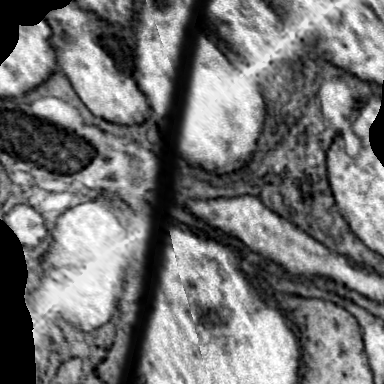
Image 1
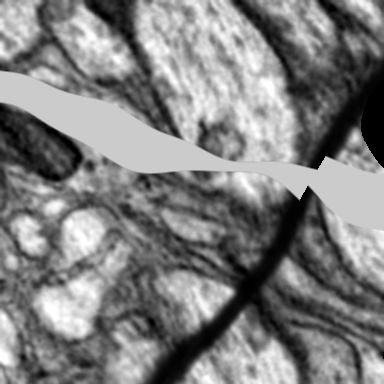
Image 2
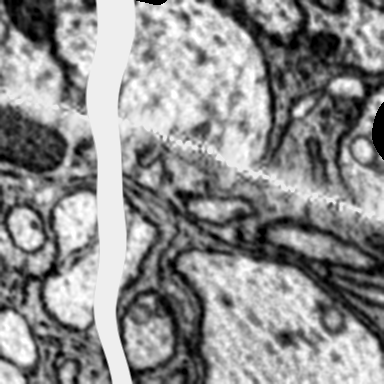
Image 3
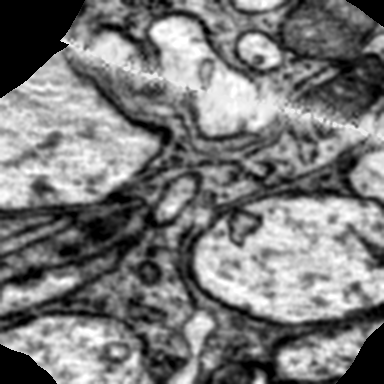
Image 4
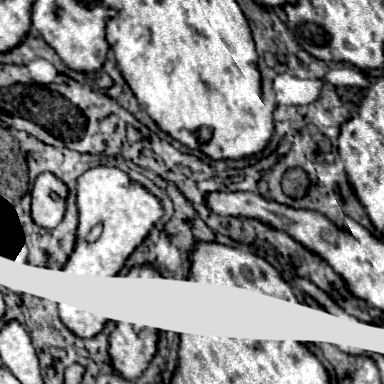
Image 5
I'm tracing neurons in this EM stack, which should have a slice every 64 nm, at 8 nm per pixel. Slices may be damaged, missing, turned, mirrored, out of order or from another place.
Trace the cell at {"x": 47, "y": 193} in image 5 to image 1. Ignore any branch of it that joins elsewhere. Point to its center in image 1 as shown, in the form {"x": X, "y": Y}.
{"x": 27, "y": 227}

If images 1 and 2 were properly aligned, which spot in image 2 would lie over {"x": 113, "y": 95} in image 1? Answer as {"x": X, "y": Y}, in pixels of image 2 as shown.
{"x": 109, "y": 58}

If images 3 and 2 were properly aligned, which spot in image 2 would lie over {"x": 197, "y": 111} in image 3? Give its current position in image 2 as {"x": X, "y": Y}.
{"x": 219, "y": 116}

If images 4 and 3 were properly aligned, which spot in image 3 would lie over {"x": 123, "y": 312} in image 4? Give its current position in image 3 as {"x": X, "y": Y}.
{"x": 330, "y": 173}

